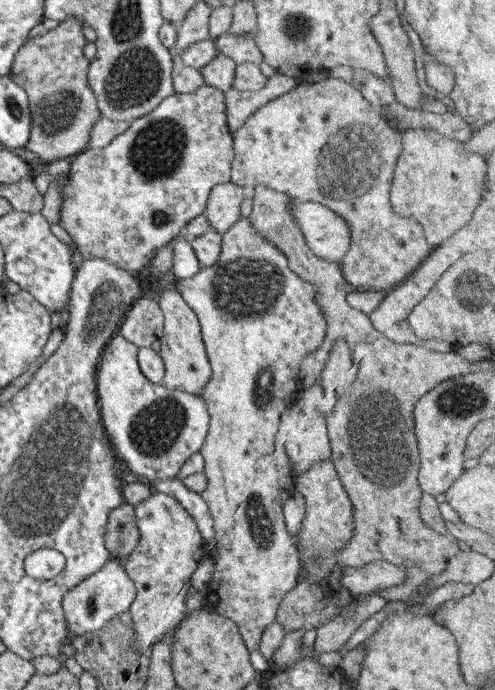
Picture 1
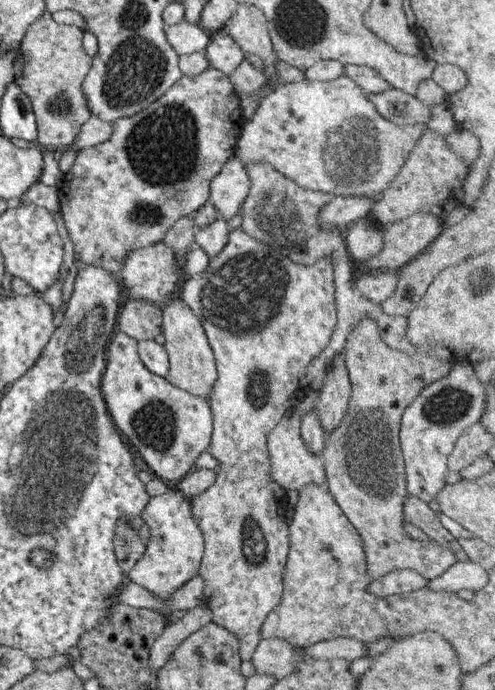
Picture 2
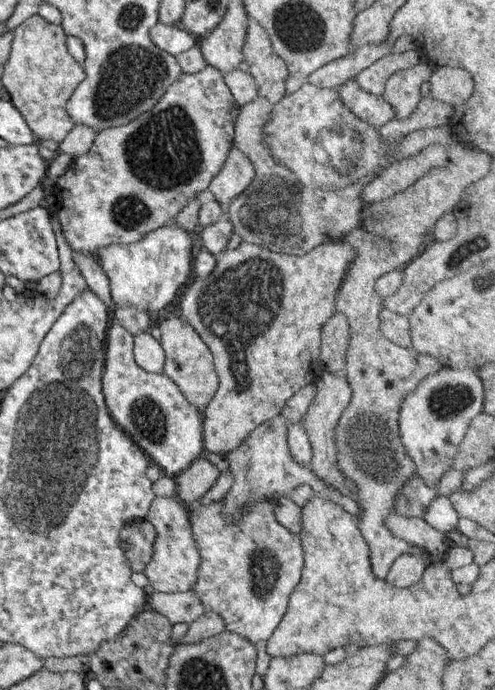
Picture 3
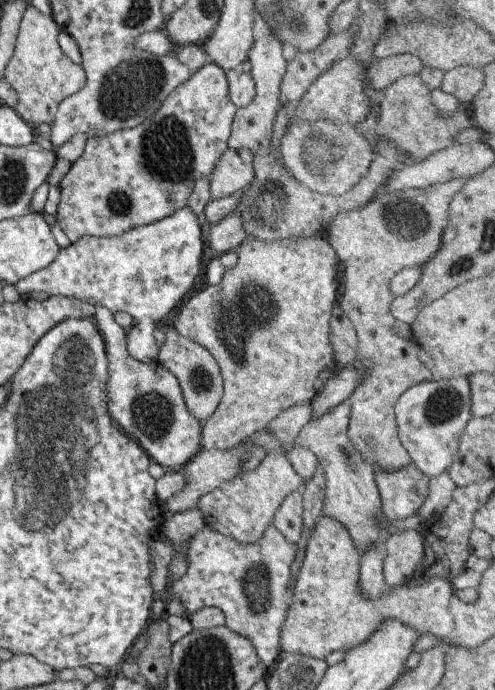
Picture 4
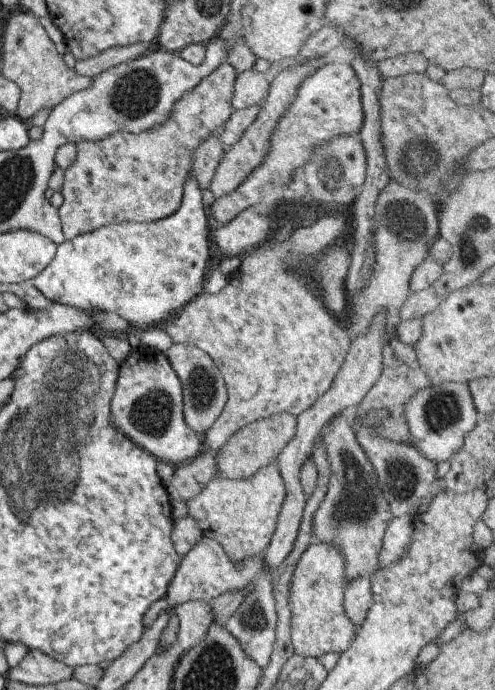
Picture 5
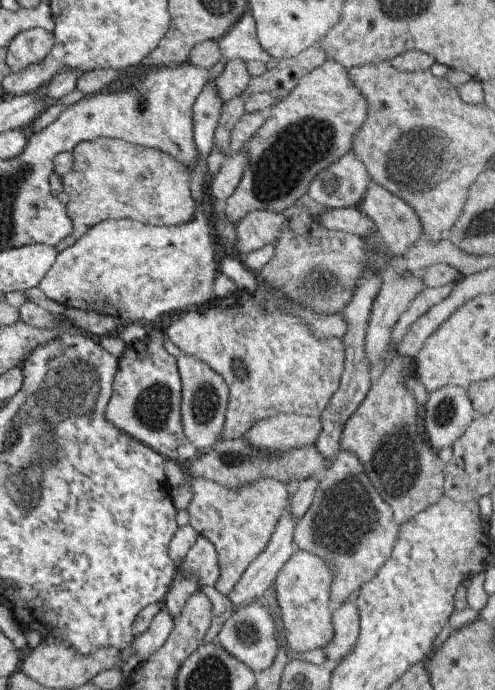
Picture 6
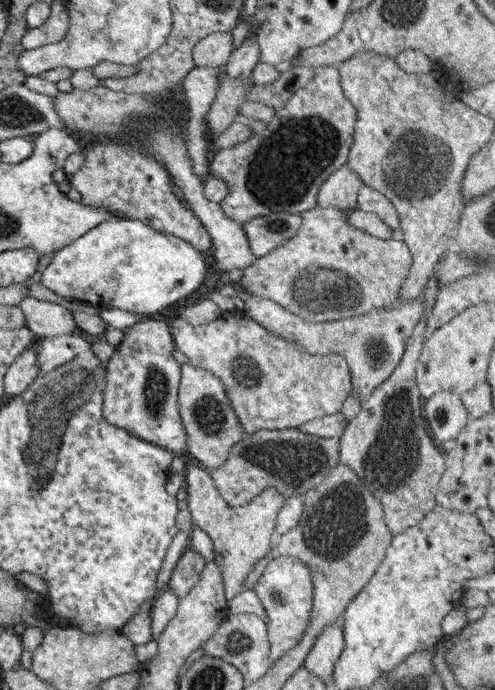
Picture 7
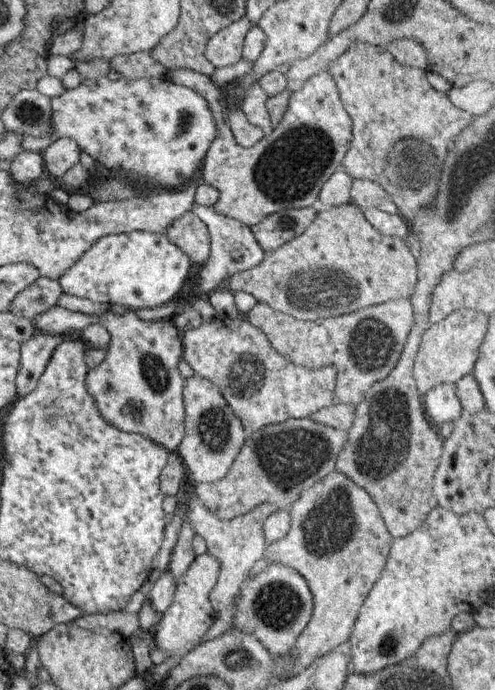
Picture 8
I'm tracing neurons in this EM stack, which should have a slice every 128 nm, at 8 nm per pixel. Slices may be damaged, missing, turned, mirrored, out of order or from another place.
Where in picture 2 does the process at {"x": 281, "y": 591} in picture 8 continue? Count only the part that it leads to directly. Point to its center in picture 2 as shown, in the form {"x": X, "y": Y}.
{"x": 324, "y": 594}

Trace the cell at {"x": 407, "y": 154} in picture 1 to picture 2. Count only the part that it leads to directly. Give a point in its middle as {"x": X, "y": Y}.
{"x": 433, "y": 183}

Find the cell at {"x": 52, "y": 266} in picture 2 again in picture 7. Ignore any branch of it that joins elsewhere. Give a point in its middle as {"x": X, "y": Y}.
{"x": 15, "y": 267}

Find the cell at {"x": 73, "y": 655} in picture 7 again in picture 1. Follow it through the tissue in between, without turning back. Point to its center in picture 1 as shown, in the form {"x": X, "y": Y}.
{"x": 11, "y": 674}

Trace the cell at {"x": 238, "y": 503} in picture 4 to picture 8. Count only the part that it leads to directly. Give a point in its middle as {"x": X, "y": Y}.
{"x": 239, "y": 542}

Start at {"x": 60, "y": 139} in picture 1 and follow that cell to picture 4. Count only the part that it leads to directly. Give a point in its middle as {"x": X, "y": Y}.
{"x": 43, "y": 76}

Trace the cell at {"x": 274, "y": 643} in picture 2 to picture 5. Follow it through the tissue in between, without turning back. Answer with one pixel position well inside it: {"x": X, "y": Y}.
{"x": 300, "y": 679}

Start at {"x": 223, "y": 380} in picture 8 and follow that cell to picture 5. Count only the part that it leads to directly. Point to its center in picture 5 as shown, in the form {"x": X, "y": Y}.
{"x": 269, "y": 330}

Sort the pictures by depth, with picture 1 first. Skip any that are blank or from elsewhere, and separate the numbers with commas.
1, 2, 3, 4, 5, 6, 7, 8

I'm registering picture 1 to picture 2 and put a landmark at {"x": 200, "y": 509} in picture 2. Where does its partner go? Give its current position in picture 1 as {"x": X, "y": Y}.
{"x": 197, "y": 511}

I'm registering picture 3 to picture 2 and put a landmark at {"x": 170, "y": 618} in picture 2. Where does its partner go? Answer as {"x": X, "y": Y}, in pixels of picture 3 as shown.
{"x": 176, "y": 622}

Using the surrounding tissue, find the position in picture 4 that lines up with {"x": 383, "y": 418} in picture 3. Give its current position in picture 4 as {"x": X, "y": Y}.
{"x": 383, "y": 422}

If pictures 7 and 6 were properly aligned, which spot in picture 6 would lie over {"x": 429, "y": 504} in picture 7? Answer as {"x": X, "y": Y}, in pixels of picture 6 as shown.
{"x": 429, "y": 501}

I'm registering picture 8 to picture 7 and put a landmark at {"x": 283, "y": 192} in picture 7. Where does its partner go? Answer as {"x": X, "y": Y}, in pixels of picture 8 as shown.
{"x": 284, "y": 190}

